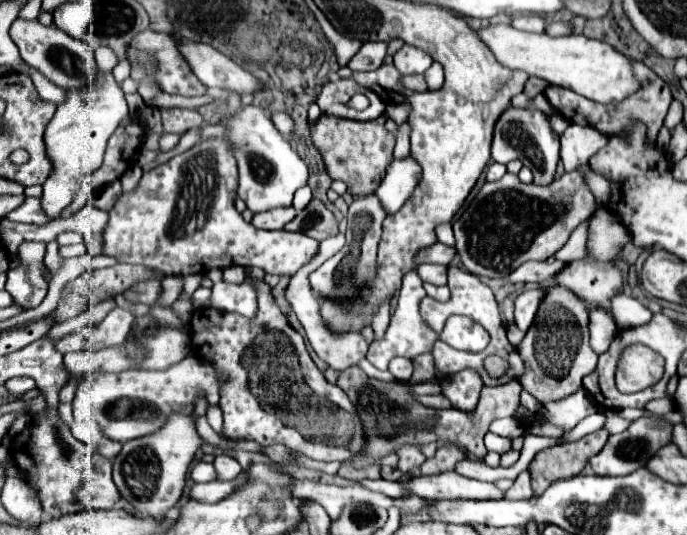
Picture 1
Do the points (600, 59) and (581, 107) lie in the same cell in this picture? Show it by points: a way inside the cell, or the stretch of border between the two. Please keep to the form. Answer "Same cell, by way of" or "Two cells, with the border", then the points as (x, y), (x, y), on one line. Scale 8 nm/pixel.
Two cells, with the border (550, 85), (568, 88), (573, 90), (573, 92), (577, 92), (577, 94), (586, 96), (589, 100), (594, 100), (601, 104), (620, 104), (628, 97)

